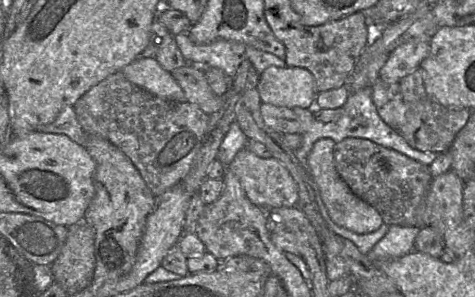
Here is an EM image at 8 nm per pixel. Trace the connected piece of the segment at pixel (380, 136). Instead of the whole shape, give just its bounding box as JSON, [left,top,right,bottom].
[293,87,439,173]

